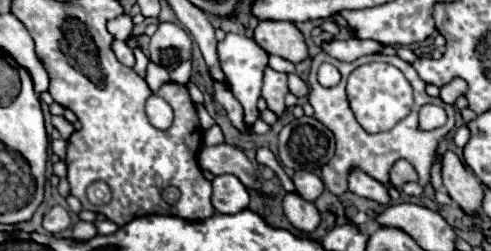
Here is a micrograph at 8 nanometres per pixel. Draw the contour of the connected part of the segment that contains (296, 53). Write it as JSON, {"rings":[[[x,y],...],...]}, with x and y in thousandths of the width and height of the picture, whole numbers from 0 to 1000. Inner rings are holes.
{"rings":[[[527,88],[515,127],[515,159],[544,215],[572,223],[597,255],[625,231],[625,175],[597,88]]]}

